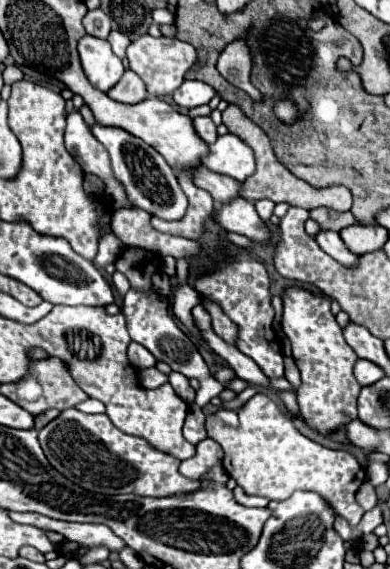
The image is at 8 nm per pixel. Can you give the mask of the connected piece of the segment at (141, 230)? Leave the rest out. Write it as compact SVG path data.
M119 209L113 213L111 231L125 247L143 247L155 255L171 255L175 259L199 253L199 243L161 233L151 227L151 215L143 209Z

